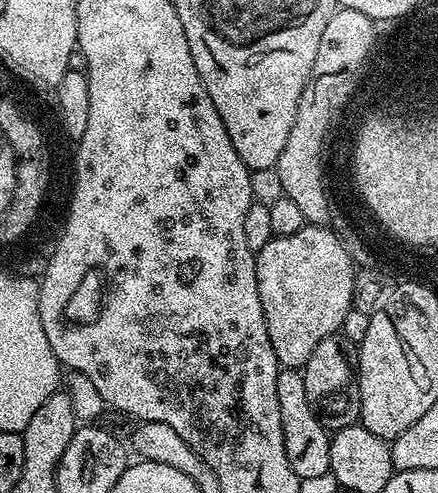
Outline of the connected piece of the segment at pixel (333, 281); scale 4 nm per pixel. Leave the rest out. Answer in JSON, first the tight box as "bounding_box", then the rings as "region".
{"bounding_box":[256,225,355,369],"region":[[[306,225],[299,233],[274,235],[261,251],[256,252],[257,288],[263,305],[263,317],[267,321],[267,337],[271,337],[271,349],[275,349],[278,364],[285,369],[304,368],[305,362],[315,353],[319,341],[336,336],[343,325],[343,317],[354,310],[353,276],[355,266],[348,250],[336,232],[328,227]]]}

